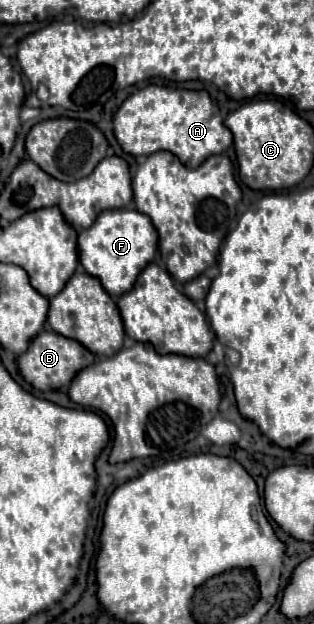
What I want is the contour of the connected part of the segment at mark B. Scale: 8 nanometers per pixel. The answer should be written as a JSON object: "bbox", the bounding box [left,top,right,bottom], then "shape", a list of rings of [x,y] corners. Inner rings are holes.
{"bbox":[18,330,94,392],"shape":[[[44,330],[30,342],[28,350],[22,356],[18,356],[18,368],[24,380],[28,380],[34,388],[46,392],[46,390],[60,390],[62,386],[68,386],[80,370],[92,364],[90,358],[94,358],[94,354],[78,340],[60,336],[52,330]]]}

